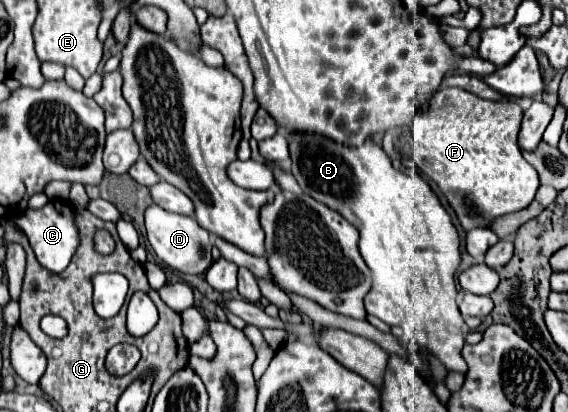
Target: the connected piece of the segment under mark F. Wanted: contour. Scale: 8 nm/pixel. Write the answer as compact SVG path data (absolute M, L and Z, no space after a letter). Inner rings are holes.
M441 88L433 96L431 106L425 112L417 112L413 124L409 126L407 142L410 143L404 148L410 150L409 156L419 171L433 180L445 194L465 230L487 226L495 216L523 210L533 202L539 188L539 176L531 164L525 162L519 150L521 120L523 110L517 102L493 102L483 100L463 88Z

